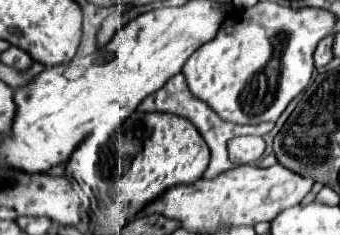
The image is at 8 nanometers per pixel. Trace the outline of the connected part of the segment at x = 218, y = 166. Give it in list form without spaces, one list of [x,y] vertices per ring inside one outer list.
[[[181,73],[175,75],[173,79],[169,79],[169,83],[167,83],[161,91],[157,91],[155,95],[149,95],[149,97],[141,103],[141,107],[137,107],[137,111],[161,111],[161,113],[171,113],[171,115],[181,115],[183,119],[189,119],[189,121],[197,127],[199,135],[205,139],[205,143],[207,143],[207,147],[209,147],[209,151],[211,151],[211,161],[209,161],[207,171],[203,173],[203,179],[215,179],[217,175],[221,175],[221,173],[231,171],[231,169],[237,167],[237,165],[229,161],[229,155],[227,155],[227,141],[229,141],[229,139],[239,137],[239,135],[265,135],[265,133],[269,133],[269,131],[273,129],[273,123],[233,125],[233,123],[221,121],[221,119],[217,117],[217,113],[213,113],[203,101],[199,101],[199,99],[195,99],[195,97],[191,95],[191,91],[189,91],[189,87],[187,87],[187,83],[185,83],[185,77],[183,77]]]

